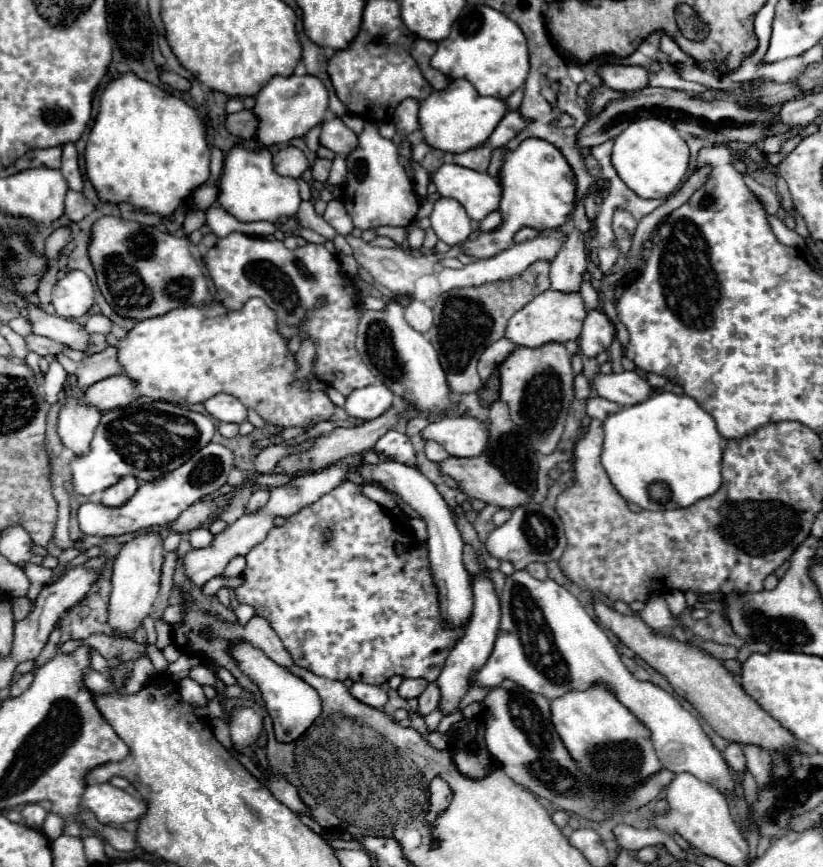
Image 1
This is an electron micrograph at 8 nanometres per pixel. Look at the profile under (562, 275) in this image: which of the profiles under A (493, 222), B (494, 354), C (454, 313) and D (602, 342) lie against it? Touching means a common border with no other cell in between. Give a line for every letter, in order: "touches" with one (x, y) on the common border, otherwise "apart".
A: apart
B: apart
C: touches (549, 274)
D: apart

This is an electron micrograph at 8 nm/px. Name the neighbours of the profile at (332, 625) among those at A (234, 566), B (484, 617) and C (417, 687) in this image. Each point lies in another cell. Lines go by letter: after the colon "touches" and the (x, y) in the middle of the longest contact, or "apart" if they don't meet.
A: touches (245, 566)
B: touches (448, 655)
C: touches (416, 677)

